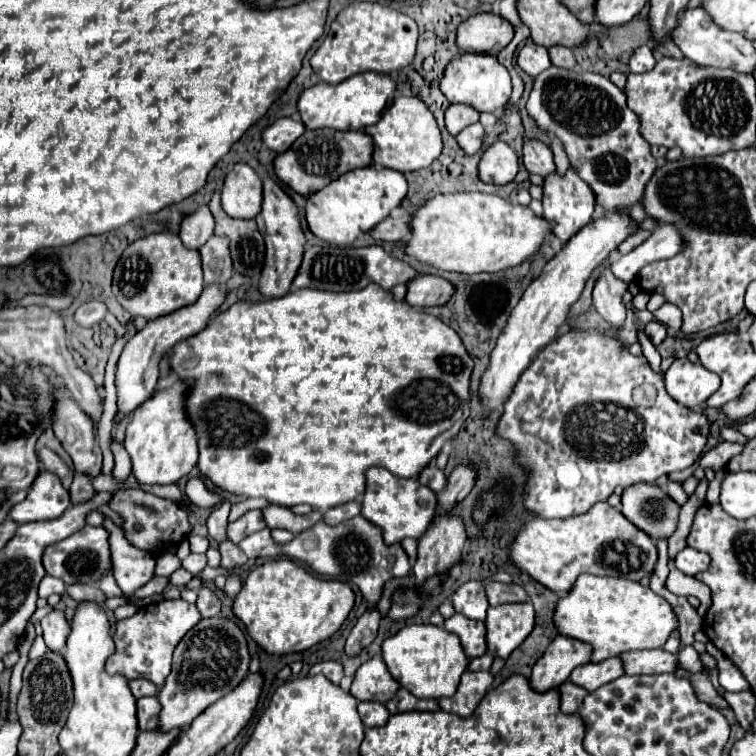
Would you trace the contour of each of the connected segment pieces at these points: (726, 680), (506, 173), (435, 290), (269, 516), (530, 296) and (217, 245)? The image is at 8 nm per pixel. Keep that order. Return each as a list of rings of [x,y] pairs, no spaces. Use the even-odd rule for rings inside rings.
[[[707,642],[707,652],[717,660],[717,668],[719,668],[719,684],[729,690],[729,692],[741,692],[741,690],[749,690],[749,682],[747,678],[741,674],[741,670],[719,650],[715,648],[711,642]]]
[[[505,142],[489,146],[479,160],[479,180],[485,184],[509,184],[517,170],[517,154]]]
[[[421,274],[409,282],[405,300],[417,308],[439,306],[439,304],[445,304],[453,292],[455,288],[451,282],[431,274]]]
[[[273,504],[263,508],[263,516],[265,516],[265,522],[269,528],[285,528],[291,534],[299,534],[299,532],[311,528],[313,524],[321,522],[321,512],[317,512],[317,510],[313,510],[307,516],[297,516],[289,508],[277,508]]]
[[[607,212],[599,218],[593,218],[585,228],[581,228],[581,232],[571,236],[563,244],[561,252],[555,254],[555,258],[551,258],[545,264],[541,276],[529,284],[519,304],[515,306],[491,354],[489,368],[481,378],[481,396],[485,410],[495,410],[503,404],[503,400],[509,396],[521,372],[527,368],[537,350],[553,342],[553,338],[559,334],[559,328],[567,318],[569,306],[579,298],[593,270],[601,266],[601,262],[609,256],[609,252],[617,250],[619,244],[625,242],[629,236],[633,236],[637,230],[639,222],[635,222],[629,212]]]
[[[211,236],[209,242],[199,250],[203,262],[205,284],[225,284],[231,278],[231,258],[229,240]]]

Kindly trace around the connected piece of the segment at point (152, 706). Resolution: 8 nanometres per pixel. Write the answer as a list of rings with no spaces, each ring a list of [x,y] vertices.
[[[155,696],[139,698],[137,700],[137,720],[139,720],[139,730],[153,730],[159,724],[159,712],[161,704]]]

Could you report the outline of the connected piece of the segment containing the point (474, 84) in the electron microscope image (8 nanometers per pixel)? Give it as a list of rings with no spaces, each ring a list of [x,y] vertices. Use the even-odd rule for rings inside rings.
[[[461,52],[445,66],[441,92],[451,104],[467,104],[479,112],[495,112],[503,108],[511,96],[511,78],[497,56],[473,56],[471,52]]]

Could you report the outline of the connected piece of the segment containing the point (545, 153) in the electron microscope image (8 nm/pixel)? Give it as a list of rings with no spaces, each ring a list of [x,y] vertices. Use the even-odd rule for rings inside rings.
[[[527,138],[523,144],[523,164],[529,174],[547,176],[555,170],[551,148],[535,138]]]

